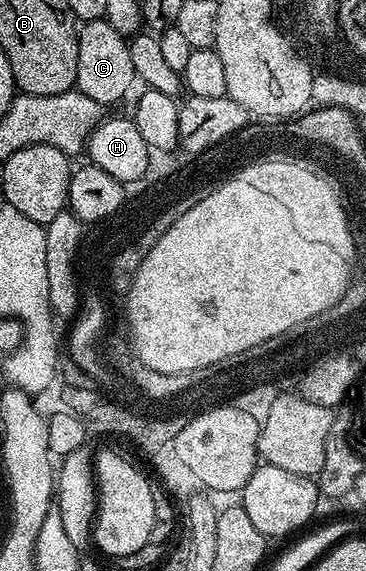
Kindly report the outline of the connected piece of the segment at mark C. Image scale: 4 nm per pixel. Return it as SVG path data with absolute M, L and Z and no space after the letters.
M100 19L95 21L84 21L78 26L79 30L79 42L77 43L77 79L75 80L78 92L89 95L89 99L93 99L99 105L104 107L110 107L110 105L115 105L127 92L131 89L131 84L136 84L137 78L135 72L133 71L133 55L129 55L129 41L126 36L119 34L113 26L106 19Z

